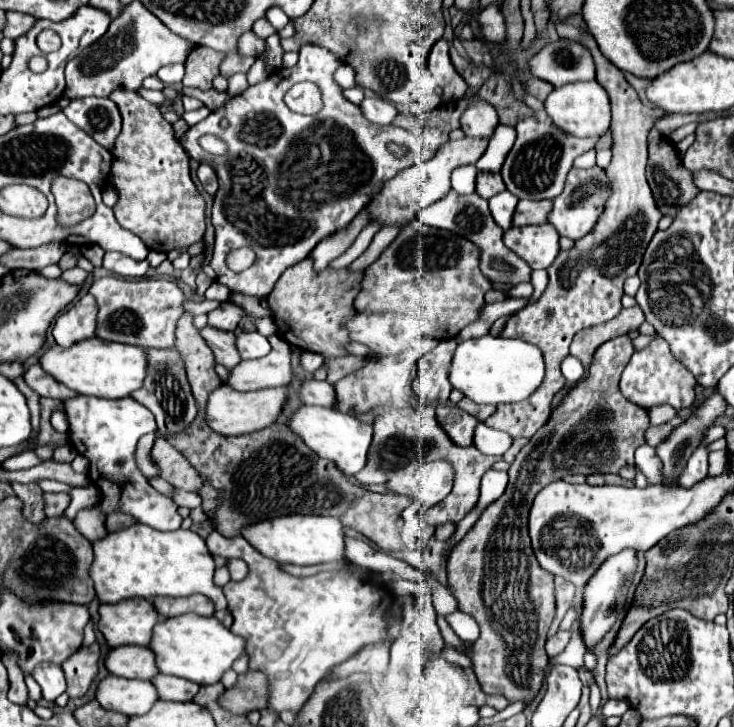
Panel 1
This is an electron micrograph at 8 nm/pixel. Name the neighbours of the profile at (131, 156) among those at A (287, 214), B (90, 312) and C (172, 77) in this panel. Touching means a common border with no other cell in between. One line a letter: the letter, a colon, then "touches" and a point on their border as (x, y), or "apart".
A: touches (184, 148)
B: apart
C: apart

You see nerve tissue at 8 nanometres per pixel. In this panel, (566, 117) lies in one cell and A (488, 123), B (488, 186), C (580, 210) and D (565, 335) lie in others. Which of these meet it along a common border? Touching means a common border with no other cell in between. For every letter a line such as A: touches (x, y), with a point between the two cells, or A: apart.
A: apart
B: apart
C: apart
D: touches (609, 101)

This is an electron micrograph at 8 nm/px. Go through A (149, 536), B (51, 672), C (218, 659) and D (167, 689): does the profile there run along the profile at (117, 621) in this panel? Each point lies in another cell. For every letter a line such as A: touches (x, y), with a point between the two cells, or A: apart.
A: touches (127, 598)
B: apart
C: touches (152, 631)
D: apart

